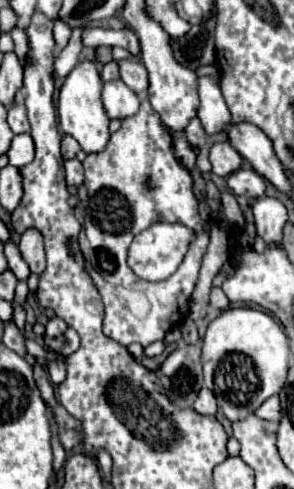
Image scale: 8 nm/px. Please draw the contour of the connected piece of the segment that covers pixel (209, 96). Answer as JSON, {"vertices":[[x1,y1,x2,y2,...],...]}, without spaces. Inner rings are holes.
{"vertices":[[204,76,198,80,198,96,200,108,198,118,208,134,216,134,230,124,230,110,224,102,224,96,218,88,218,80,214,76]]}

